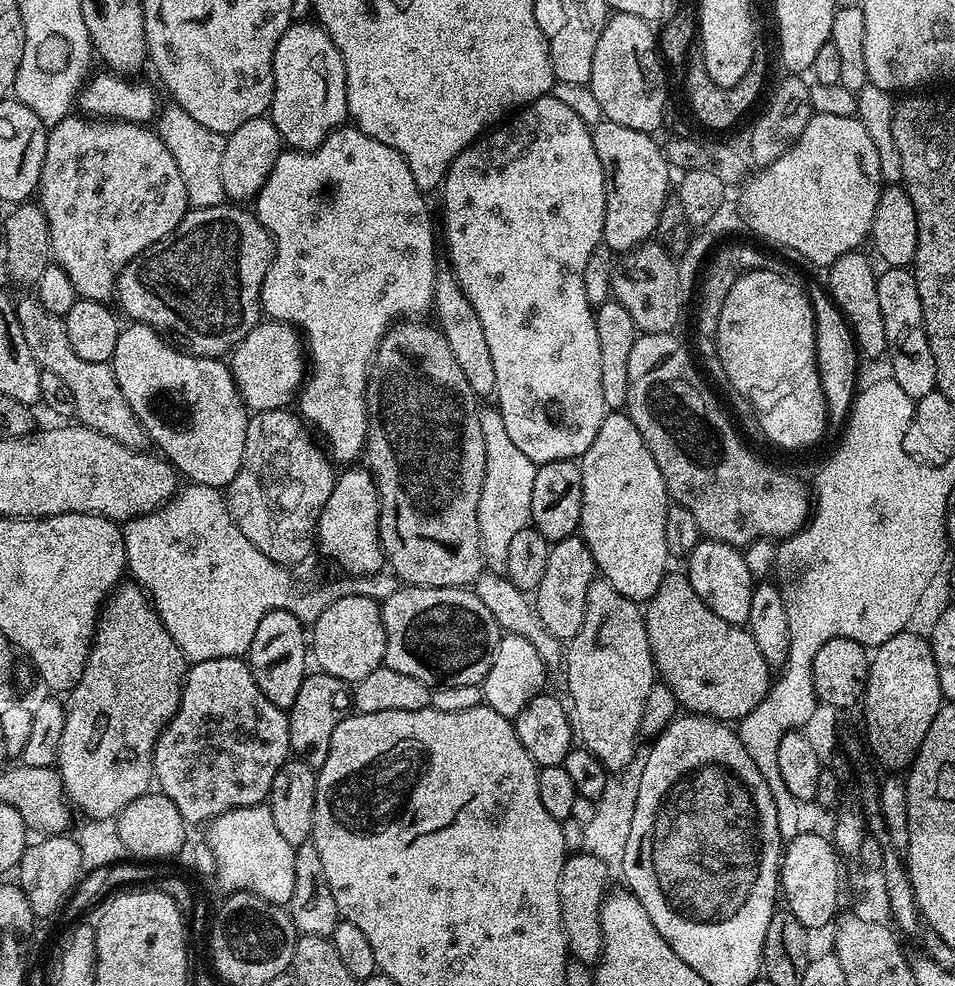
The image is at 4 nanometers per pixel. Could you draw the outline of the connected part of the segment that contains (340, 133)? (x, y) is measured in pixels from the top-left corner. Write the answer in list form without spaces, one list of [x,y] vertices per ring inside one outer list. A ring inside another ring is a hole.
[[[341,126],[324,137],[324,141],[314,149],[281,151],[278,162],[274,162],[274,170],[270,170],[270,178],[266,178],[262,190],[254,197],[254,205],[256,204],[254,215],[272,235],[272,242],[276,246],[276,256],[272,259],[270,270],[262,282],[260,307],[269,321],[290,324],[302,333],[311,368],[298,393],[298,405],[300,404],[298,412],[315,429],[318,436],[320,431],[319,439],[326,445],[329,457],[337,465],[344,464],[340,466],[348,466],[359,461],[356,459],[359,456],[361,459],[368,443],[368,378],[374,363],[376,347],[380,345],[382,338],[393,324],[401,318],[423,317],[423,312],[433,307],[436,298],[438,236],[437,233],[436,236],[432,233],[432,216],[428,213],[428,204],[424,201],[424,196],[425,193],[418,186],[418,182],[414,182],[414,174],[410,174],[410,166],[402,153],[386,146],[386,142],[370,138],[361,128]]]

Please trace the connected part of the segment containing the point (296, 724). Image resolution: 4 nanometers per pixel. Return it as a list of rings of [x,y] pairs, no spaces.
[[[319,670],[313,673],[313,676],[312,673],[305,675],[298,690],[298,698],[294,698],[294,706],[287,709],[287,713],[290,749],[295,759],[318,770],[326,762],[326,754],[330,754],[330,738],[334,734],[334,726],[338,726],[338,722],[349,715],[353,703],[352,693],[345,681]]]

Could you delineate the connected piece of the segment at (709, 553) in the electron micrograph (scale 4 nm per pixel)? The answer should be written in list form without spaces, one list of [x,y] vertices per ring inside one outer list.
[[[704,538],[687,555],[686,563],[686,575],[690,586],[694,586],[694,594],[698,594],[698,598],[702,598],[702,602],[706,602],[706,606],[710,606],[710,610],[722,618],[722,622],[747,625],[754,577],[750,574],[750,566],[746,566],[743,551],[730,544]]]

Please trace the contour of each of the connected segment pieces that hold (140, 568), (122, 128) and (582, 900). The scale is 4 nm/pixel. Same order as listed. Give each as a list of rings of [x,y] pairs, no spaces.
[[[189,483],[187,487],[181,487],[176,495],[158,510],[145,516],[135,516],[134,519],[123,525],[124,553],[128,559],[126,568],[130,576],[132,572],[131,579],[147,592],[149,600],[156,608],[156,613],[162,618],[170,638],[174,638],[174,642],[184,651],[184,655],[189,661],[230,658],[231,656],[243,657],[247,653],[248,647],[254,642],[258,622],[262,622],[262,618],[273,612],[275,608],[283,608],[284,600],[288,600],[288,579],[293,577],[293,573],[287,567],[271,561],[266,554],[258,550],[257,546],[254,546],[253,542],[250,542],[249,538],[242,534],[238,526],[235,525],[234,518],[231,517],[228,501],[221,489],[193,483]]]
[[[70,114],[66,119],[51,125],[46,142],[46,158],[42,162],[40,187],[38,189],[38,203],[46,214],[48,233],[52,243],[51,259],[66,273],[70,282],[74,282],[77,297],[85,300],[99,300],[108,302],[113,299],[116,291],[116,280],[122,270],[134,258],[138,258],[149,248],[165,241],[182,222],[182,218],[190,210],[186,182],[182,182],[182,174],[178,170],[178,162],[174,162],[174,154],[162,142],[162,138],[151,127],[141,124],[130,124],[122,120],[101,120],[99,118],[85,118],[80,114]]]
[[[585,850],[578,852],[577,856],[569,855],[562,866],[560,879],[562,926],[571,959],[592,966],[599,961],[604,950],[600,929],[600,908],[604,905],[604,897],[610,888],[608,885],[610,868],[603,860],[591,853]]]

